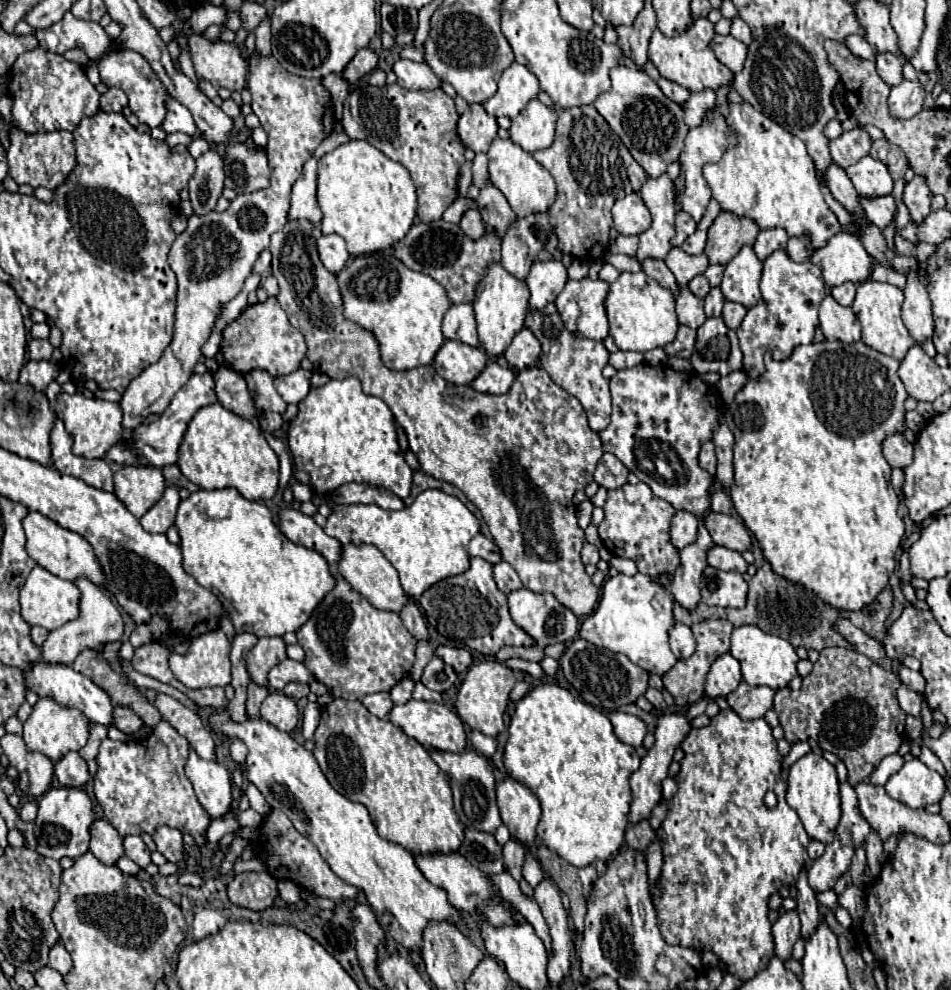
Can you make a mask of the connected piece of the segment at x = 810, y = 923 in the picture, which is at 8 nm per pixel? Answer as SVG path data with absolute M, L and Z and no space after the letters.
M806 870L800 872L800 878L798 878L798 912L800 912L800 920L802 920L802 938L806 940L806 934L810 934L810 930L814 930L814 926L818 926L818 922L822 920L820 916L820 910L818 910L818 900L816 900L816 894L814 890L808 886L808 880L806 880Z

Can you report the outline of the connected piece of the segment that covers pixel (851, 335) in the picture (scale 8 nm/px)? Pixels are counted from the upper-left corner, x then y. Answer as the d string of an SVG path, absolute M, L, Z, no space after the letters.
M830 294L820 304L820 328L828 340L846 344L860 340L860 322L852 308L840 306Z

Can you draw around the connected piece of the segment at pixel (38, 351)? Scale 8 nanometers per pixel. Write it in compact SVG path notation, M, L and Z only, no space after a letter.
M30 340L30 344L28 344L28 356L32 360L50 360L52 350L54 348L48 340Z

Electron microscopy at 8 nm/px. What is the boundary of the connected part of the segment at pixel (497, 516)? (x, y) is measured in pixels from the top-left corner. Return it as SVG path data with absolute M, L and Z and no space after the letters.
M288 220L286 226L272 236L270 252L272 272L280 284L278 302L288 314L290 324L304 334L308 346L306 356L314 364L314 370L324 372L330 378L356 376L364 382L362 386L366 394L378 396L388 404L396 422L412 422L420 440L420 452L416 454L420 468L426 474L460 488L480 510L502 558L518 572L524 588L536 594L554 594L554 598L578 618L592 614L600 588L592 584L580 560L580 550L586 538L584 530L578 526L572 496L576 490L584 490L592 482L594 468L602 458L602 442L600 436L590 430L582 404L574 396L570 398L570 394L554 384L546 370L538 366L520 370L508 394L502 396L480 394L470 386L450 384L438 376L432 366L418 366L402 372L388 370L380 360L376 338L358 324L344 320L336 276L324 268L316 252L314 226L304 220Z

